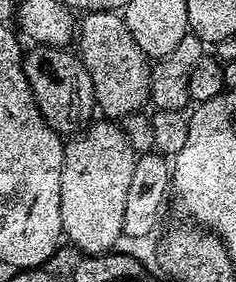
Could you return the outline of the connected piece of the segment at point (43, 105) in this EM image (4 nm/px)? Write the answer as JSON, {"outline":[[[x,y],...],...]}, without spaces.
{"outline":[[[34,45],[31,50],[31,53],[29,50],[23,56],[22,66],[32,95],[36,99],[36,107],[58,134],[77,134],[91,124],[96,117],[92,75],[84,67],[77,52],[69,48],[57,49],[51,45]]]}

